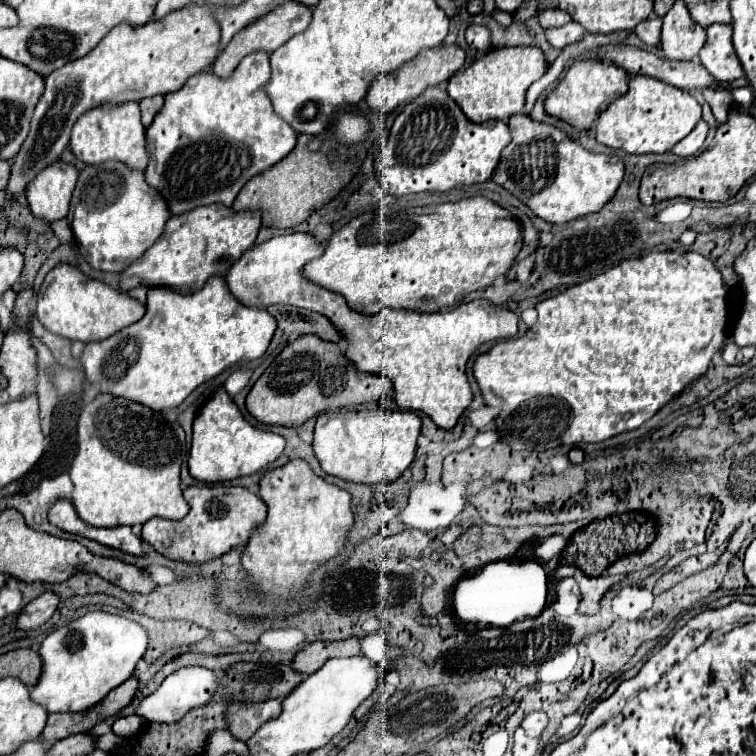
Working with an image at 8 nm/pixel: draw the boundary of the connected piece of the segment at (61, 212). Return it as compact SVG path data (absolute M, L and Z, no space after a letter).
M61 158L49 164L47 170L41 170L37 178L31 180L31 186L27 186L31 212L45 222L65 218L77 176L77 168L69 162L63 162Z

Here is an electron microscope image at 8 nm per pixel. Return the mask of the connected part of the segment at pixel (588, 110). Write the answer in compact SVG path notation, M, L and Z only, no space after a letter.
M577 60L567 70L563 80L545 98L545 110L551 116L565 120L579 130L589 130L593 126L593 122L599 118L599 112L603 112L605 106L611 102L611 98L615 94L621 96L621 94L627 92L627 88L607 86L605 82L627 82L627 80L629 80L629 74L621 66L607 64L607 62L601 62L601 60Z

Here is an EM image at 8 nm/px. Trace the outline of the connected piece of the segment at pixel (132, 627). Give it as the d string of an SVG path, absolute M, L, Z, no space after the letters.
M87 612L83 618L77 618L53 630L41 642L39 656L43 660L43 672L39 682L31 690L31 700L43 706L47 712L83 712L101 702L107 692L117 688L123 680L127 680L133 674L135 664L143 658L147 650L147 642L147 632L137 622L107 612Z

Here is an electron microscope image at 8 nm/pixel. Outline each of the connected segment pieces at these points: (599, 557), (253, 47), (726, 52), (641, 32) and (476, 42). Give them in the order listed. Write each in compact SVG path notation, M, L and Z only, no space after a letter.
M629 512L629 514L621 514L621 516L609 516L603 520L595 520L587 526L579 528L569 538L569 542L561 550L561 564L575 566L581 572L585 572L587 576L601 576L607 570L607 566L611 562L615 562L615 558L619 558L627 552L645 550L645 546L651 544L651 540L655 538L653 528L655 528L653 516L649 516L645 512Z
M283 2L281 6L273 8L271 12L267 12L265 16L261 16L259 20L251 22L247 26L247 30L239 30L239 34L235 34L235 38L231 38L231 42L227 44L227 48L217 56L215 64L211 66L211 70L221 76L221 78L227 78L235 68L237 64L241 62L243 56L251 54L251 52L257 52L257 50L265 50L265 52L273 52L277 50L281 44L285 44L291 36L303 32L311 22L311 8L305 6L303 2Z
M731 24L707 26L707 42L699 52L699 60L717 80L731 82L743 76L741 62L731 46Z
M649 18L645 22L641 22L637 28L635 28L637 36L645 42L645 44L651 44L651 46L657 46L661 44L661 20L659 18Z
M471 24L465 32L467 44L471 48L477 48L481 52L489 52L491 50L491 30L487 26L479 26L479 24Z

